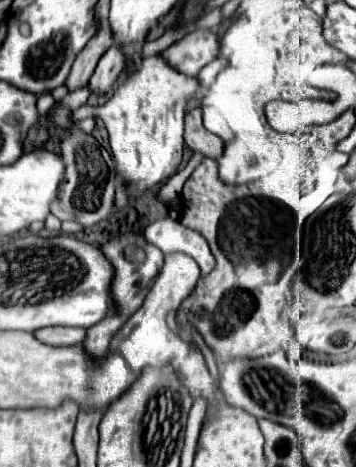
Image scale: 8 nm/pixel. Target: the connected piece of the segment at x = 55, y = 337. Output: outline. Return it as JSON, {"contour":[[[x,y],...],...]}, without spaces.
{"contour":[[[45,327],[33,335],[47,345],[81,345],[87,339],[87,331],[77,327]]]}

